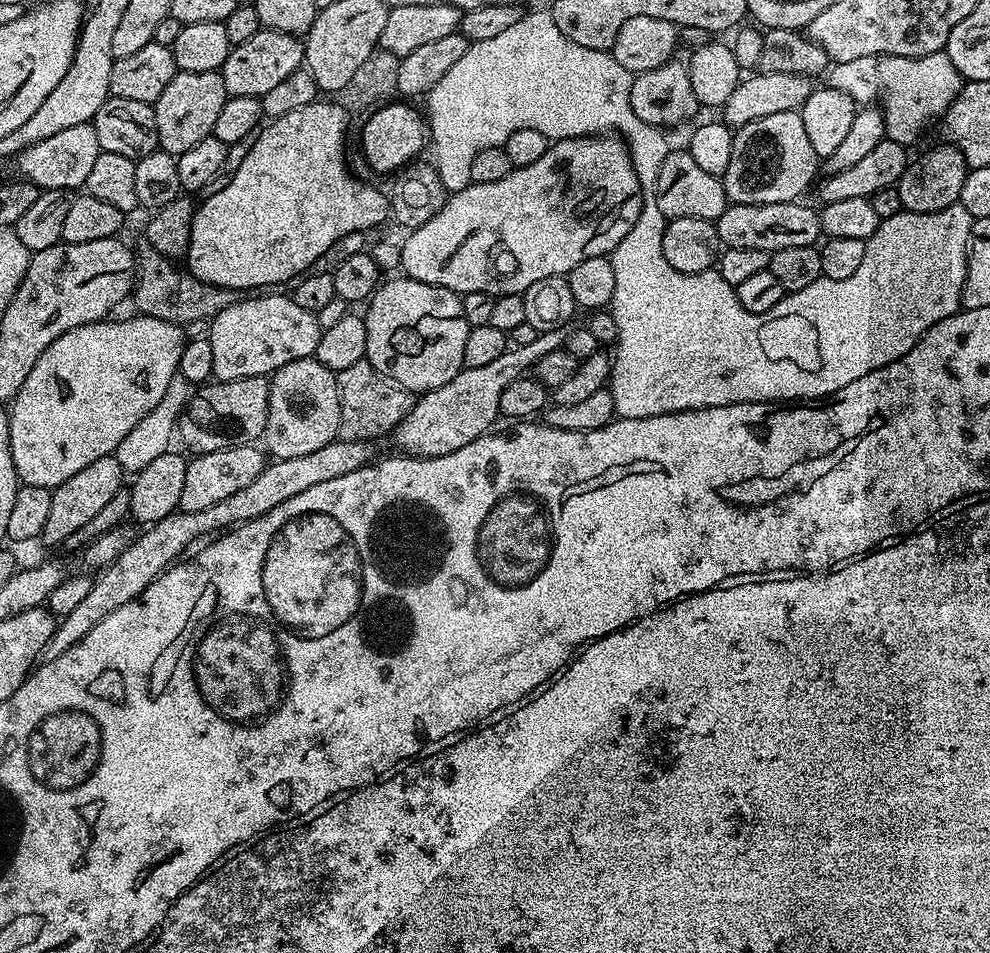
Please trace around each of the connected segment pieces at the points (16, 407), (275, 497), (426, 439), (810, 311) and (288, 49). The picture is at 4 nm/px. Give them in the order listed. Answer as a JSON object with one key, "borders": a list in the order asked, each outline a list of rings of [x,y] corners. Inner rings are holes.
{"borders":[[[[135,315],[129,320],[105,318],[66,330],[30,366],[30,374],[26,374],[26,382],[22,382],[18,394],[10,401],[8,412],[10,450],[20,484],[54,489],[66,478],[74,478],[90,462],[113,455],[118,442],[162,402],[166,386],[180,371],[185,329],[162,318]]],[[[337,438],[322,446],[322,450],[313,450],[312,453],[301,454],[298,458],[273,459],[265,463],[262,474],[258,474],[254,482],[230,494],[230,498],[222,498],[222,502],[214,502],[214,506],[206,506],[206,510],[193,512],[177,510],[166,518],[147,525],[141,531],[144,533],[141,536],[139,533],[128,544],[126,550],[118,554],[116,561],[93,579],[90,594],[86,594],[85,600],[75,610],[70,610],[70,614],[59,617],[54,634],[50,636],[50,642],[46,642],[40,660],[53,660],[58,658],[58,654],[66,654],[66,650],[70,650],[74,642],[86,638],[86,634],[90,634],[90,630],[94,630],[94,626],[98,626],[98,622],[106,618],[106,614],[114,614],[118,606],[126,606],[126,602],[138,598],[138,594],[142,594],[142,590],[146,590],[150,582],[157,580],[166,569],[172,567],[174,562],[179,561],[189,551],[187,548],[195,540],[203,541],[223,530],[231,530],[237,524],[262,518],[262,514],[270,514],[274,506],[282,506],[282,502],[290,502],[290,498],[302,494],[302,490],[310,490],[310,486],[318,486],[318,482],[330,482],[330,478],[342,478],[342,474],[350,474],[354,470],[366,467],[367,464],[373,463],[377,455],[376,447],[377,445],[370,440]]],[[[564,328],[546,330],[539,333],[534,342],[529,342],[527,346],[515,346],[486,366],[461,368],[453,380],[446,382],[446,386],[438,386],[423,393],[413,403],[410,414],[406,414],[406,418],[402,418],[396,427],[394,439],[400,447],[397,449],[409,456],[441,456],[462,450],[466,442],[474,442],[495,425],[492,423],[500,416],[500,402],[506,386],[535,369],[536,363],[550,354],[550,350],[558,350],[565,347],[565,344]]],[[[655,202],[641,203],[638,220],[630,226],[630,234],[618,242],[618,246],[610,253],[614,266],[614,298],[610,311],[614,322],[618,326],[618,334],[614,345],[614,359],[610,373],[610,391],[614,398],[616,416],[622,420],[630,418],[654,418],[662,414],[674,414],[686,410],[699,408],[713,408],[714,406],[730,406],[731,404],[768,404],[769,402],[816,402],[827,398],[842,390],[842,386],[850,386],[857,378],[870,374],[870,370],[878,370],[882,366],[890,366],[902,354],[906,354],[919,340],[942,318],[950,318],[961,311],[960,295],[966,278],[968,265],[968,239],[972,237],[972,216],[958,202],[946,206],[946,210],[938,210],[930,214],[905,212],[901,210],[890,218],[881,220],[878,230],[874,230],[871,238],[864,241],[866,254],[862,258],[858,270],[851,278],[831,280],[821,276],[819,280],[810,282],[810,286],[797,292],[785,294],[774,306],[774,310],[766,310],[766,314],[750,314],[738,302],[735,287],[722,278],[719,271],[709,270],[698,274],[682,274],[666,262],[662,254],[662,234],[664,233],[665,218],[662,210],[658,210]]],[[[264,28],[254,38],[241,44],[233,44],[228,52],[224,67],[219,74],[226,82],[229,96],[259,96],[266,94],[273,86],[278,86],[285,78],[290,78],[304,64],[304,46],[297,37]]]]}

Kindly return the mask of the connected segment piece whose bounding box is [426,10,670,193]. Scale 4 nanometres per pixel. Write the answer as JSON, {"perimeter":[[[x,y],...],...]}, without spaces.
{"perimeter":[[[525,11],[514,26],[503,34],[486,38],[486,42],[469,43],[466,54],[442,77],[438,86],[426,93],[426,128],[430,133],[430,148],[436,151],[434,167],[449,193],[461,192],[472,183],[470,162],[478,150],[490,150],[503,146],[514,130],[538,130],[550,142],[565,140],[571,136],[598,136],[619,134],[628,146],[632,165],[641,189],[655,189],[658,170],[670,150],[663,131],[638,118],[630,110],[630,86],[633,73],[621,66],[608,50],[590,50],[590,46],[578,46],[570,42],[558,26],[554,26],[551,11]]]}

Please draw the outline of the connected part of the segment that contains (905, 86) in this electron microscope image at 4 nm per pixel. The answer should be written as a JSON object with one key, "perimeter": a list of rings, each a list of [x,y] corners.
{"perimeter":[[[947,51],[925,56],[853,58],[851,62],[832,64],[827,76],[827,87],[850,94],[857,105],[878,102],[885,120],[885,137],[905,146],[912,146],[931,120],[943,117],[962,87],[960,71],[950,62]]]}

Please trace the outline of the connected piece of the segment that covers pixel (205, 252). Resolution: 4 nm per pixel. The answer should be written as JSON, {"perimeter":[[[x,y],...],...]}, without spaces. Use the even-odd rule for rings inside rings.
{"perimeter":[[[317,98],[310,106],[302,106],[299,110],[292,111],[291,114],[282,114],[269,119],[257,131],[257,141],[250,146],[249,154],[242,160],[238,169],[224,180],[226,181],[224,185],[221,183],[217,187],[214,194],[210,194],[210,198],[199,201],[192,216],[192,228],[189,230],[186,253],[187,271],[197,276],[203,284],[213,284],[215,288],[246,288],[270,283],[292,282],[305,275],[311,269],[312,264],[322,257],[323,252],[330,249],[330,246],[334,246],[339,239],[346,235],[367,233],[367,228],[376,228],[384,219],[387,221],[390,216],[389,197],[385,193],[383,196],[374,185],[363,184],[358,177],[352,176],[347,162],[344,161],[344,131],[347,130],[348,124],[350,125],[350,120],[344,109],[328,98]]]}

